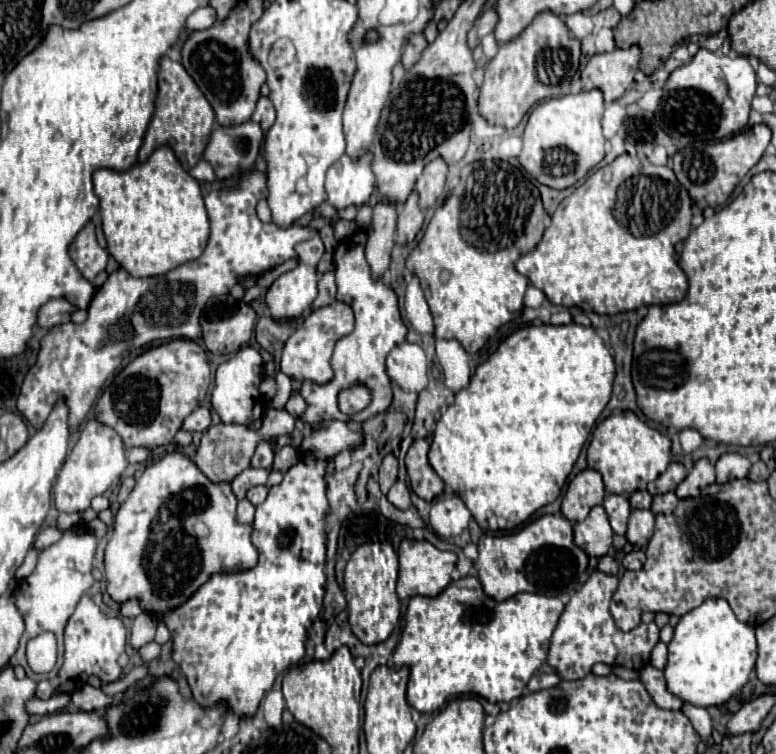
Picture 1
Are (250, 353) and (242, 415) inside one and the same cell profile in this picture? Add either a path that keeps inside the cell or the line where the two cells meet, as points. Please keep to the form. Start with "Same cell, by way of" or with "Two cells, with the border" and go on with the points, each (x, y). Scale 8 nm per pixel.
Same cell, by way of (230, 401)

